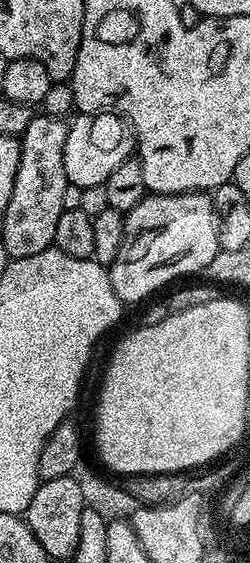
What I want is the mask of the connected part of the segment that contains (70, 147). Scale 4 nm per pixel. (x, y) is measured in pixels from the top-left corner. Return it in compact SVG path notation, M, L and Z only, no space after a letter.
M92 112L76 117L70 121L65 138L65 174L68 185L76 184L76 189L82 190L103 185L121 162L132 159L137 141L127 121L116 113Z

